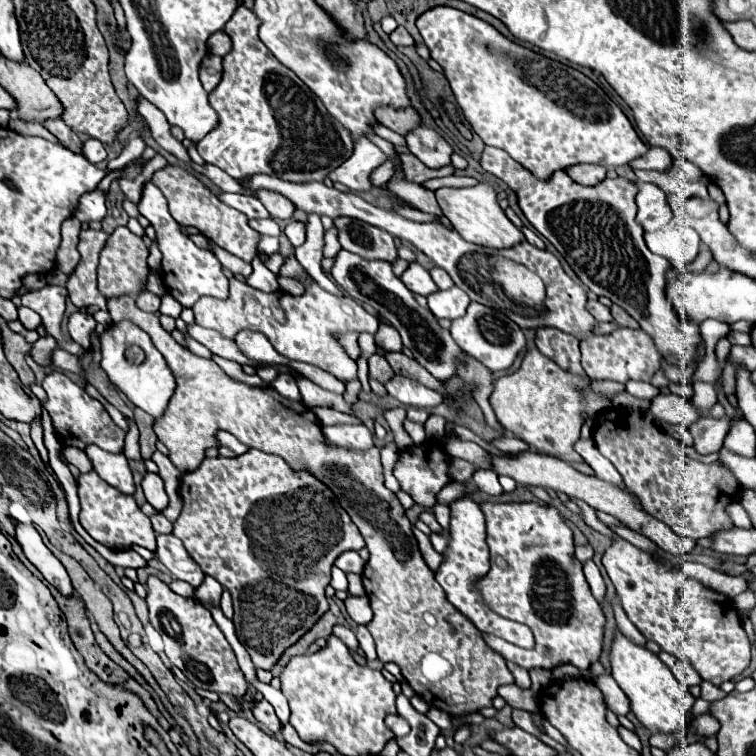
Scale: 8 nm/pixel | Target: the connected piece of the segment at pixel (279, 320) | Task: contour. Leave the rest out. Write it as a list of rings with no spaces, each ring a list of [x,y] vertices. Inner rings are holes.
[[[230,277],[230,297],[226,301],[202,296],[192,305],[194,319],[200,327],[214,329],[220,335],[234,339],[238,331],[260,331],[268,337],[272,347],[290,361],[312,363],[342,381],[358,379],[356,361],[346,353],[334,333],[376,333],[378,317],[364,311],[352,297],[334,297],[318,283],[306,287],[304,295],[294,297],[282,291],[264,293],[234,277]]]

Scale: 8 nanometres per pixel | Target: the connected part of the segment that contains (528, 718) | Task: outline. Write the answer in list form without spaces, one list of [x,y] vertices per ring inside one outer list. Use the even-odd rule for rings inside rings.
[[[514,709],[514,711],[512,711],[512,719],[514,719],[514,723],[516,723],[518,727],[522,727],[524,731],[534,733],[534,735],[542,735],[542,729],[536,727],[536,723],[534,723],[534,719],[532,719],[532,713]]]

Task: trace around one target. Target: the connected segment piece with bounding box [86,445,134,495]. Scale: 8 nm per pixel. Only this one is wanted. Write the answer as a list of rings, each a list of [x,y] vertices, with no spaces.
[[[96,445],[86,447],[86,455],[92,461],[94,471],[112,487],[118,491],[132,495],[134,493],[134,481],[132,471],[128,467],[128,459],[124,453],[108,453]]]

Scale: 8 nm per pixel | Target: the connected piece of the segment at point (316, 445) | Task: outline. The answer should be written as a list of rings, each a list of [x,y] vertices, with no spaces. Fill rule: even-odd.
[[[116,297],[114,301],[108,301],[108,311],[112,321],[128,319],[144,329],[174,373],[174,395],[164,415],[154,423],[154,433],[168,447],[168,457],[174,467],[182,475],[198,469],[204,459],[204,451],[208,447],[218,447],[214,433],[224,429],[248,447],[280,455],[290,461],[294,469],[306,467],[318,475],[322,483],[330,485],[340,505],[348,511],[370,551],[362,582],[373,611],[372,621],[366,627],[374,637],[378,659],[382,663],[394,661],[402,669],[410,687],[426,703],[450,715],[466,717],[484,707],[492,707],[498,687],[514,683],[514,677],[506,667],[506,659],[488,647],[484,633],[478,631],[478,627],[452,603],[448,603],[434,571],[422,559],[418,541],[412,533],[412,523],[404,515],[402,503],[384,485],[380,451],[376,447],[366,451],[348,451],[328,445],[320,433],[318,419],[306,405],[278,395],[272,387],[250,387],[226,377],[212,359],[198,357],[176,343],[172,335],[164,331],[154,313],[146,313],[136,307],[134,297]],[[430,651],[440,653],[454,669],[452,675],[440,683],[430,683],[420,671],[420,659]]]

